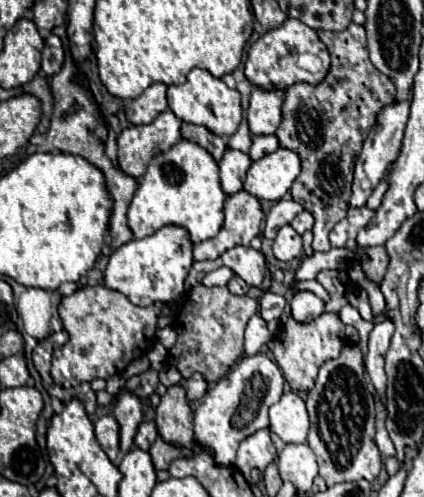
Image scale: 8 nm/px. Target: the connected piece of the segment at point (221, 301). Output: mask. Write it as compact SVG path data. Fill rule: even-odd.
M196 287L184 299L178 317L176 331L178 341L170 349L168 365L174 365L184 379L192 373L202 373L208 381L218 381L244 353L244 327L248 319L258 311L258 301L248 295L232 295L228 287Z

